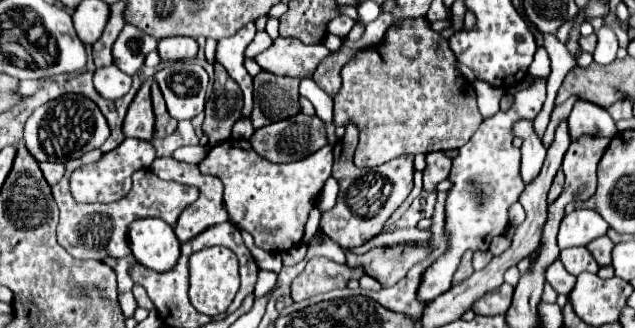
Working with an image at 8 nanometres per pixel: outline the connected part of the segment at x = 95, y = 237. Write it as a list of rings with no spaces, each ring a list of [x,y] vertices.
[[[149,168],[133,174],[133,188],[129,194],[113,204],[79,204],[69,192],[69,176],[65,176],[57,186],[53,186],[55,202],[61,210],[61,220],[57,226],[57,242],[75,258],[95,258],[103,260],[105,256],[123,258],[131,254],[127,246],[127,228],[133,220],[155,216],[175,226],[179,214],[197,200],[197,188],[185,186],[179,182],[165,182],[157,178]]]

